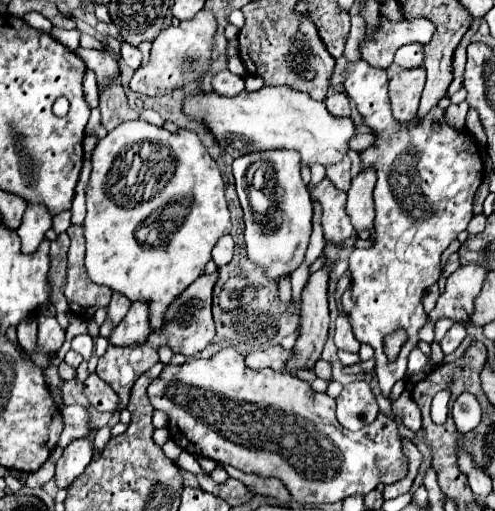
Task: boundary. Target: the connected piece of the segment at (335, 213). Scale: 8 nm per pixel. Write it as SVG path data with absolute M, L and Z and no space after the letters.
M326 177L322 179L312 195L322 203L324 215L322 215L322 227L326 241L338 241L344 243L354 235L354 227L350 223L350 217L346 213L346 193L340 191L332 181Z

